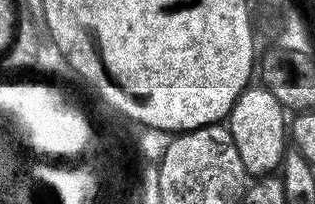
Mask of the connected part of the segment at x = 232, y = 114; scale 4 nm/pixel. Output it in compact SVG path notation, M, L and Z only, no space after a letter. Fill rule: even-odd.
M263 86L246 88L229 111L227 127L231 138L235 138L239 158L243 158L243 166L250 177L264 178L282 167L287 156L287 112L277 101L275 94L271 94Z

